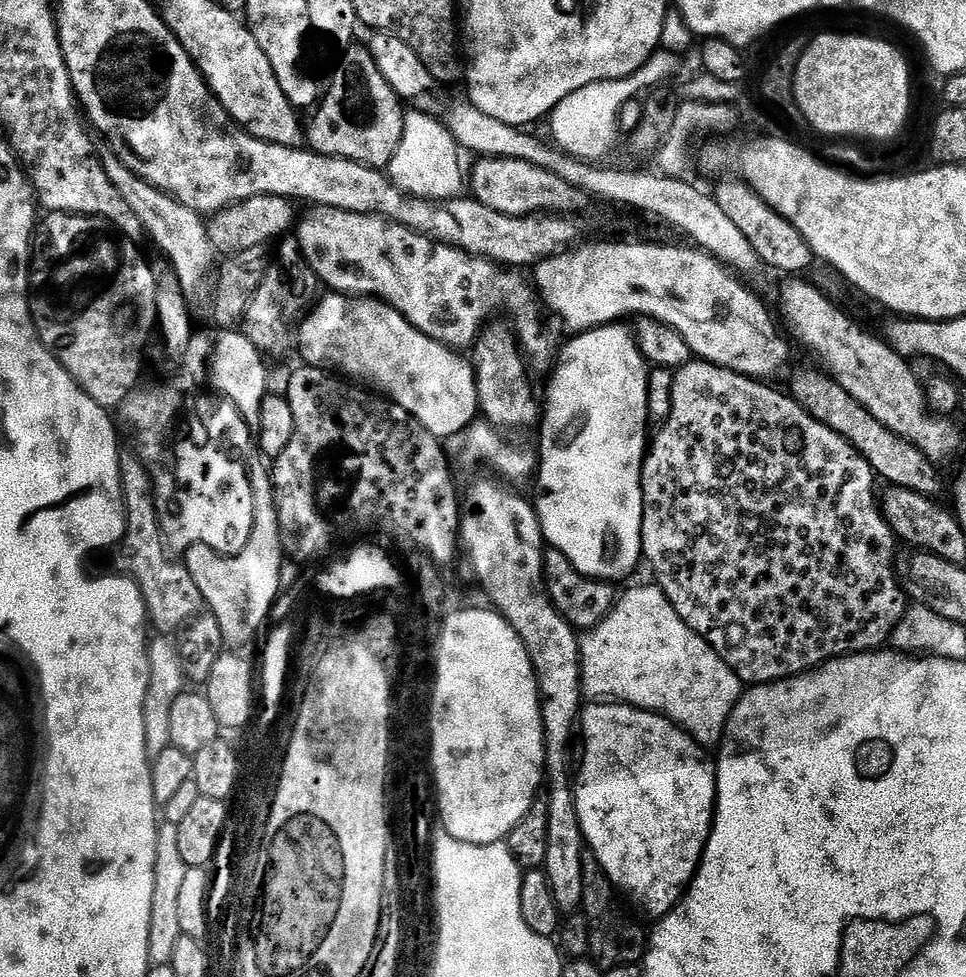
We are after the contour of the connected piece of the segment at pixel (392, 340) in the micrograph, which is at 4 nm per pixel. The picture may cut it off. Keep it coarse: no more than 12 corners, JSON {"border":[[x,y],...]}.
{"border":[[324,294],[305,365],[402,406],[434,437],[473,423],[469,361],[375,298]]}

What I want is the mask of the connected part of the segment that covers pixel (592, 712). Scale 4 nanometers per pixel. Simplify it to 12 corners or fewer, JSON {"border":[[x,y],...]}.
{"border":[[619,702],[578,717],[587,851],[652,918],[712,826],[705,749]]}

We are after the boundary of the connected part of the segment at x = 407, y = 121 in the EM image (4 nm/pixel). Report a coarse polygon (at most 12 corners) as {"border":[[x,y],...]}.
{"border":[[409,111],[386,175],[405,195],[465,191],[451,131]]}

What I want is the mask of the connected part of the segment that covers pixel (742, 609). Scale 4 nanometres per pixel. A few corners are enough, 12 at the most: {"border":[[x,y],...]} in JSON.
{"border":[[693,358],[640,551],[748,686],[887,645],[878,477]]}

